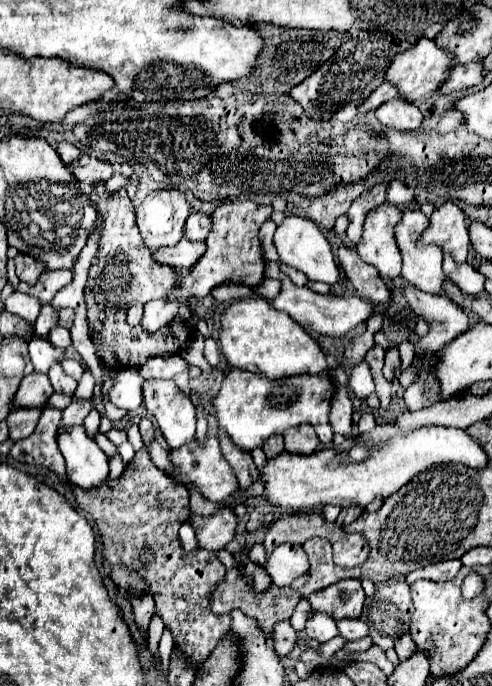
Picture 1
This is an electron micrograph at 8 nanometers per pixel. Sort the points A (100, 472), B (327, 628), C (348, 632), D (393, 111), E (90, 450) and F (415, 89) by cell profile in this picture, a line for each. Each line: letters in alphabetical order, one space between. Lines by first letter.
A E
B
C
D
F

